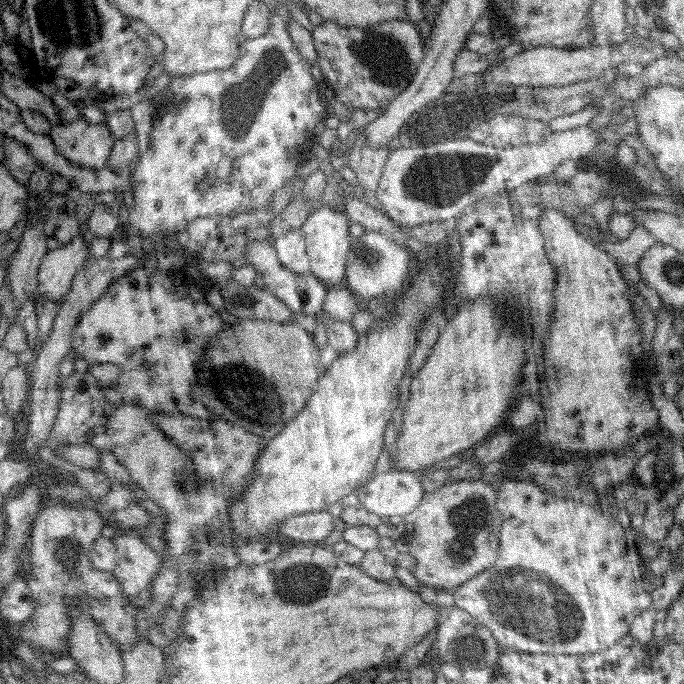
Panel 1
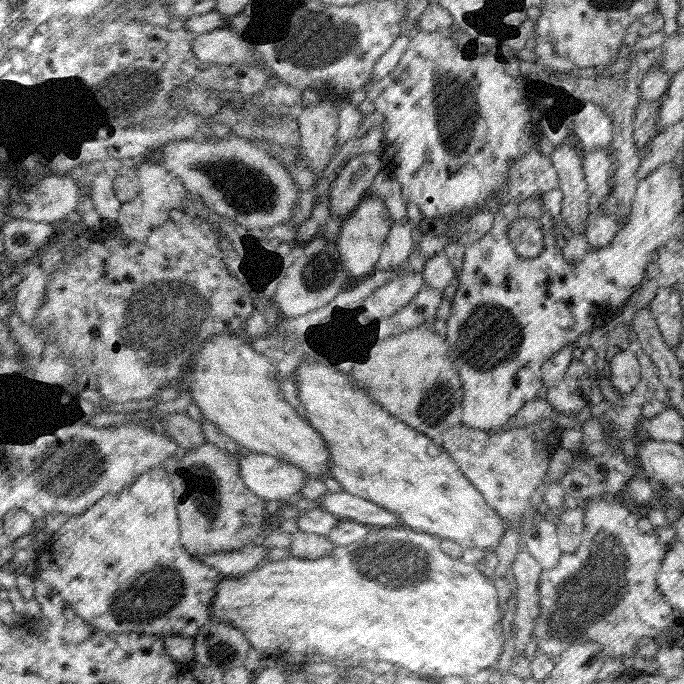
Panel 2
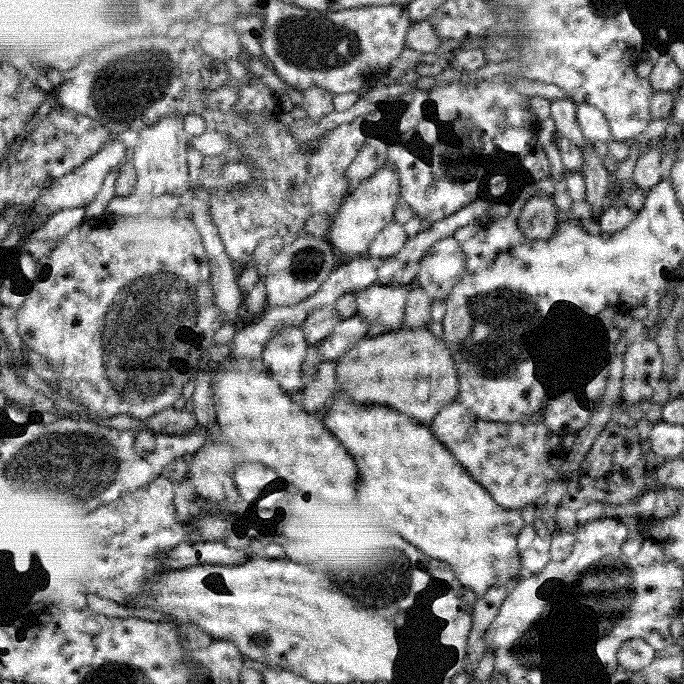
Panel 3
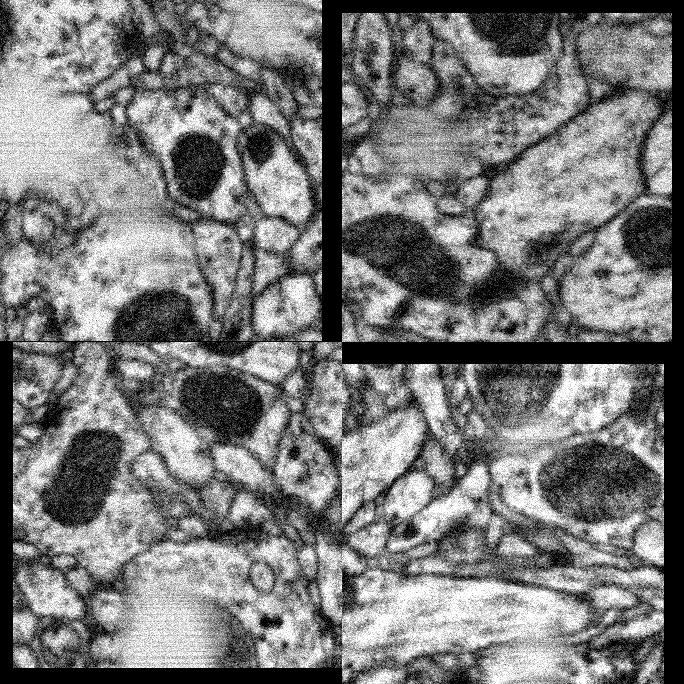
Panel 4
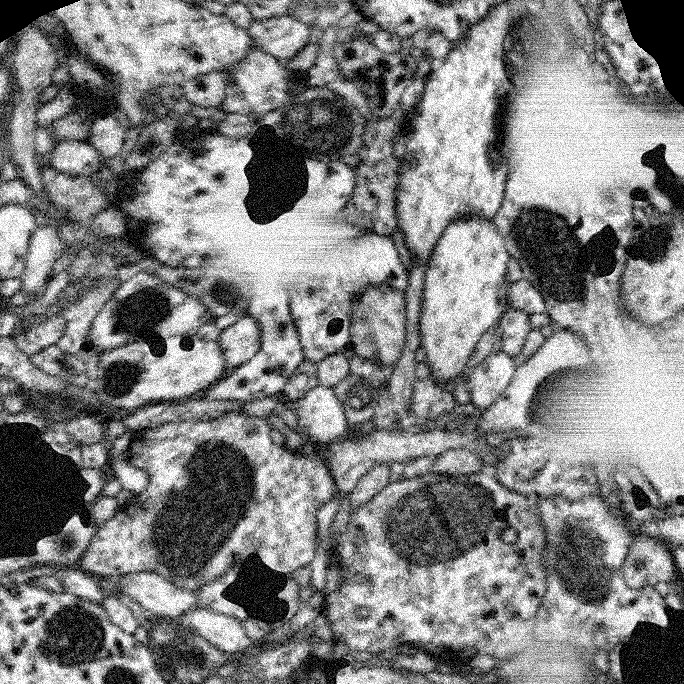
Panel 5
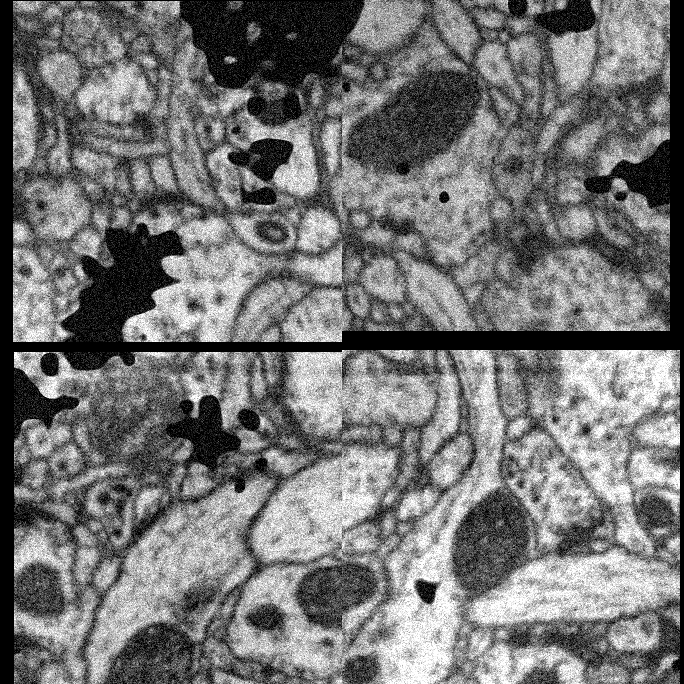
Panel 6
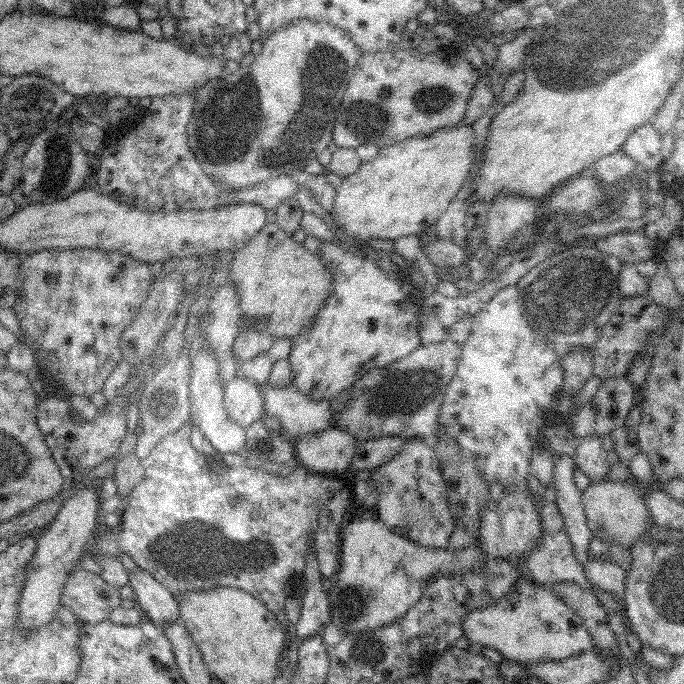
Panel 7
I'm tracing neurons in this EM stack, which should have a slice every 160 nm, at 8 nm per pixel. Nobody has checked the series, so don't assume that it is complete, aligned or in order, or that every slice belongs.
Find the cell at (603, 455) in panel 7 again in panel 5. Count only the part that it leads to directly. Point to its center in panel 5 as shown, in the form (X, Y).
(108, 133)

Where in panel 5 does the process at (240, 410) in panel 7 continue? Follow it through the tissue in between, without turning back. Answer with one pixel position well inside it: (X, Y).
(319, 412)

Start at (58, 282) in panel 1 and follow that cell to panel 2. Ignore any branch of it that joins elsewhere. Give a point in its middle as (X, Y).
(573, 208)

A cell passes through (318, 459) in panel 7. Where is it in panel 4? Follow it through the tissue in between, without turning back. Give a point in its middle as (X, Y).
(271, 233)

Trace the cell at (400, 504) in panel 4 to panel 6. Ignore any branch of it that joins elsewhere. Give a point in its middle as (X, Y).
(454, 460)

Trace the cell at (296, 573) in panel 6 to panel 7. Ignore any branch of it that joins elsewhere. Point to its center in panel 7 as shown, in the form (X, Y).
(393, 95)

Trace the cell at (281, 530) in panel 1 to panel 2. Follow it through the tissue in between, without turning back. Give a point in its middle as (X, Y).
(349, 507)

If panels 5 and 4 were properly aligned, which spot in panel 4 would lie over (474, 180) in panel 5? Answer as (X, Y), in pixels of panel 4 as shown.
(588, 199)

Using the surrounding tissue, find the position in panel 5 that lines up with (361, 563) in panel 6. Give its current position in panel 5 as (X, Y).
(541, 292)

